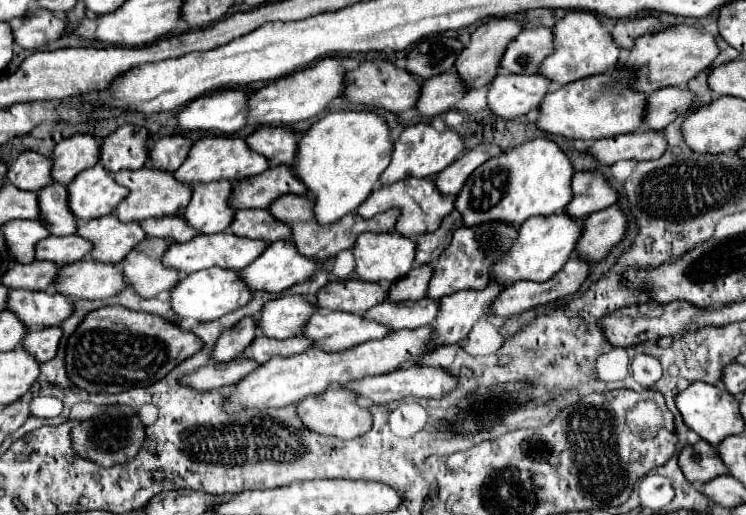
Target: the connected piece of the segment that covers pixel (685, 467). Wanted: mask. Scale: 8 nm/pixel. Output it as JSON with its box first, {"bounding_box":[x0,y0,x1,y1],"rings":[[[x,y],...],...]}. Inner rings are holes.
{"bounding_box":[678,441,728,485],"rings":[[[706,441],[684,447],[678,457],[678,463],[680,463],[686,479],[694,485],[708,483],[708,481],[728,473],[728,467],[720,459],[718,451]]]}

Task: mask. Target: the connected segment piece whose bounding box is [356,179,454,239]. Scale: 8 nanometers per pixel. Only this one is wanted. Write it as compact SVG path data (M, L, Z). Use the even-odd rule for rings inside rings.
M402 179L394 185L386 185L386 187L378 187L376 191L372 191L370 199L366 199L366 203L362 203L362 207L358 207L358 215L362 215L364 219L370 219L378 213L384 213L388 209L400 209L400 217L396 221L394 233L398 231L398 235L404 237L418 237L422 233L432 233L438 229L438 225L442 223L444 215L448 215L454 209L454 197L444 197L438 193L438 189L434 187L432 179Z

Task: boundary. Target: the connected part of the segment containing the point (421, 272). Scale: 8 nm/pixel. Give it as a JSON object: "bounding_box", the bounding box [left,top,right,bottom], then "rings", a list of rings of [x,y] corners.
{"bounding_box":[388,265,432,303],"rings":[[[418,265],[412,267],[412,271],[408,275],[404,275],[402,279],[394,281],[388,289],[388,301],[392,303],[402,303],[402,301],[418,301],[426,295],[426,287],[432,275],[432,267],[430,265]]]}

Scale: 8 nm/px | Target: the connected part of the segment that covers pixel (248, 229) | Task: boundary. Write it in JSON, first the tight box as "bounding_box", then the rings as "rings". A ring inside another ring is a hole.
{"bounding_box":[230,209,290,243],"rings":[[[254,209],[254,211],[236,211],[230,231],[238,237],[248,239],[260,239],[266,243],[274,243],[278,239],[288,239],[290,227],[284,223],[278,223],[266,209]]]}

